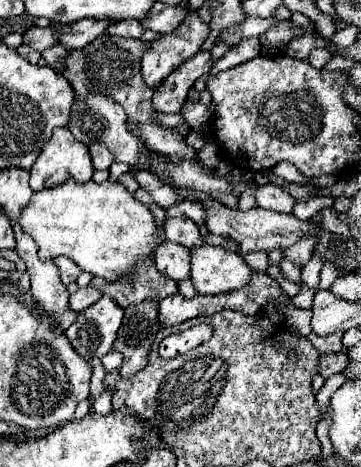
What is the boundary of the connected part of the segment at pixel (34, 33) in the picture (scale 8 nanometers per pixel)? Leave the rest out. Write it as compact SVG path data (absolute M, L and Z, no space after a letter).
M30 27L24 31L24 45L36 49L36 51L44 51L52 45L56 45L56 31L54 27L42 29L42 27Z

